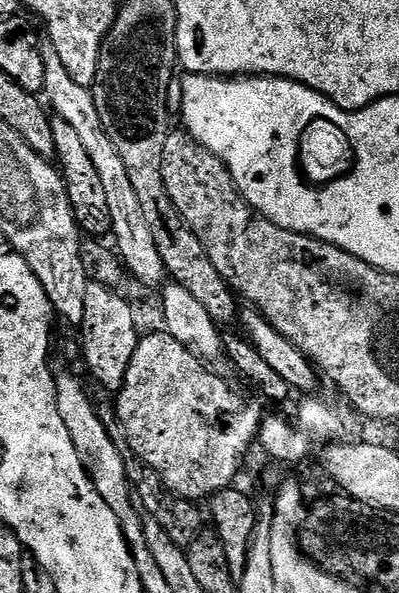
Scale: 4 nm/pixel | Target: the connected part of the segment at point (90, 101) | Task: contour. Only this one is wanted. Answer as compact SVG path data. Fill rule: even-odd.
M49 44L43 45L42 55L46 73L45 101L57 117L68 120L68 124L72 124L72 128L84 143L84 148L88 148L88 156L92 156L92 164L96 164L96 172L100 175L100 181L104 183L104 192L108 195L108 208L112 212L112 224L110 225L112 238L118 241L116 249L123 263L133 277L134 274L138 277L136 279L142 286L146 288L161 287L168 278L166 265L164 260L160 260L160 251L156 249L156 240L152 240L148 220L144 220L144 211L140 209L140 200L132 188L128 168L124 168L124 160L104 128L91 87L76 84L76 80L72 80L72 76L68 76L68 68L64 68L60 56L56 53L56 48L52 48Z

